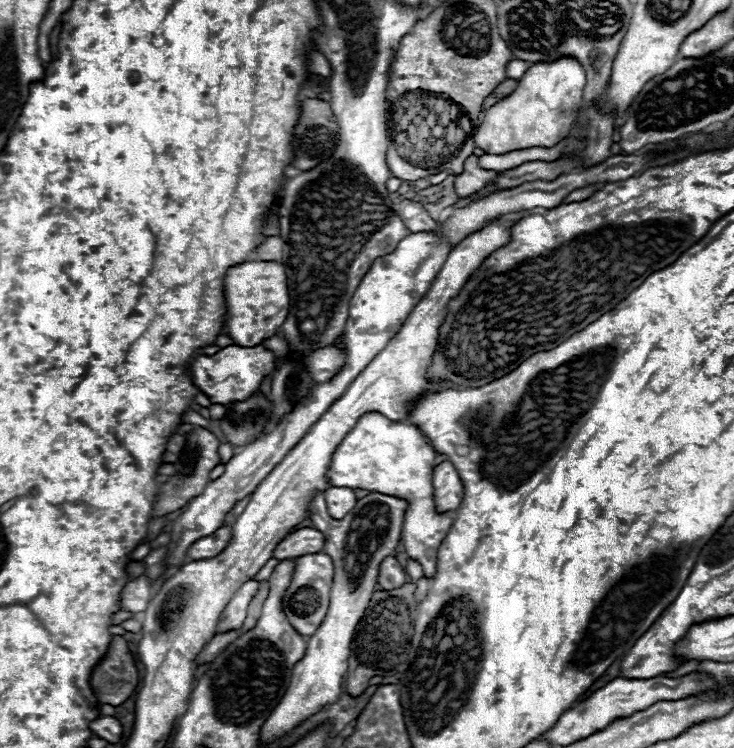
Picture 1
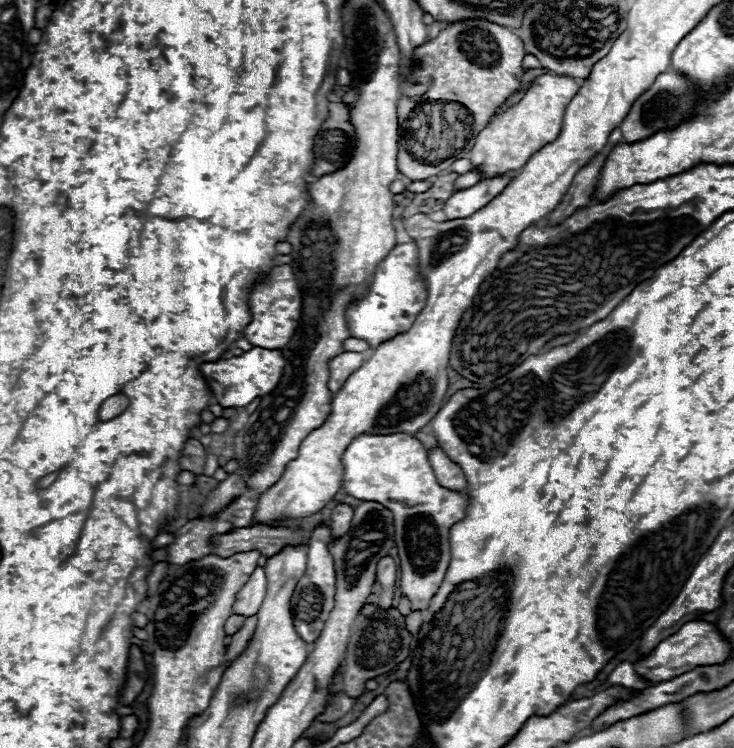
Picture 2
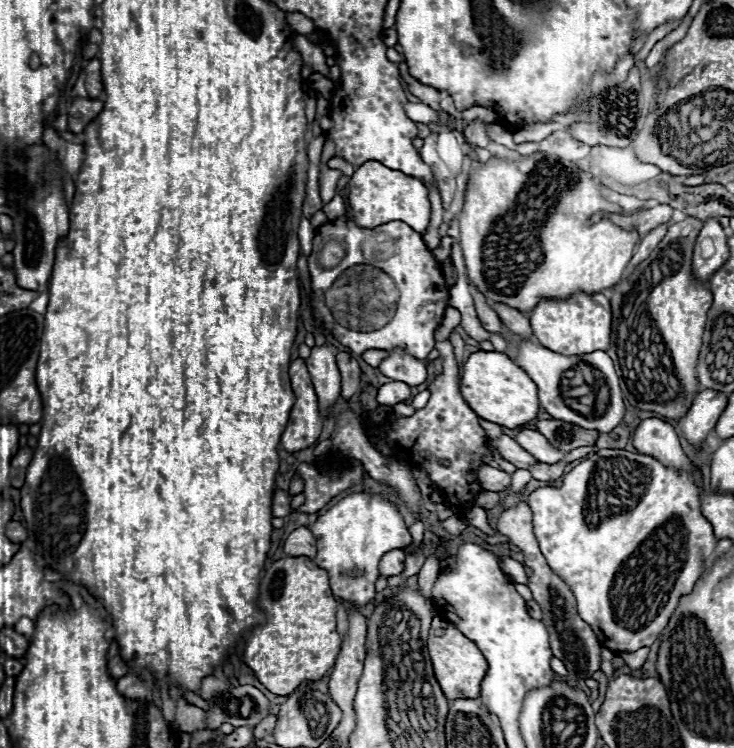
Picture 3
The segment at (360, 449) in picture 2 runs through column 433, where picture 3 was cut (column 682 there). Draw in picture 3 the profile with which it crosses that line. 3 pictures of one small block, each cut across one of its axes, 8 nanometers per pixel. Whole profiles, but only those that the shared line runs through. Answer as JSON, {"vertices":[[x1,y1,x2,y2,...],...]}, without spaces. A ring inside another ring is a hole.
{"vertices":[[608,448,598,450,596,454,588,456,580,464,576,464,564,476,564,482,562,482,560,488,538,488,538,490,534,490,528,496,528,504,534,512,534,536,540,544,542,554,550,562,552,570,558,570,558,574,562,574,562,578,566,578,568,586,572,588,572,592,578,600,578,614,582,616,582,620,586,624,590,624,592,630,596,632,598,640,614,652,634,652,638,648,654,644,658,640,662,630,668,626,680,598,692,592,692,586,700,578,704,566,712,562,712,552,716,548,712,524,702,516,702,510,700,510,700,484,696,482,692,472,674,470,670,466,664,466,660,460,656,460,648,454,640,454,640,452,628,452,628,450,616,450,616,448,614,450,608,450]]}

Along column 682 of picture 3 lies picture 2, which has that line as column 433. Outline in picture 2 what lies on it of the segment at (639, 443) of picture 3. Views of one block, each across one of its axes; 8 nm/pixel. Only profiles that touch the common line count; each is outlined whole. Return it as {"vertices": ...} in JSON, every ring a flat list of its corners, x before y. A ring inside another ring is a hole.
{"vertices":[[440,448,430,452,430,464,434,468,434,474,436,474,440,486,444,486,448,490,456,490,456,492,466,490,466,478,462,474,460,466,454,464]]}

